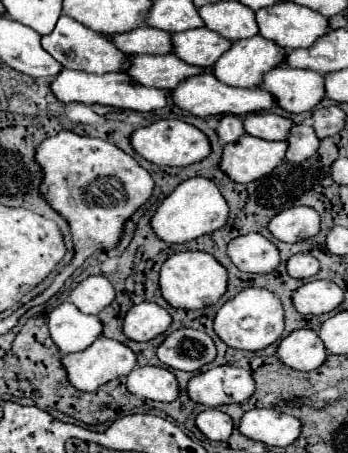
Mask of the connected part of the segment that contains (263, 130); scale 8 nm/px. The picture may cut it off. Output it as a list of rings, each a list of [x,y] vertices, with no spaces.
[[[250,113],[244,119],[246,133],[266,141],[284,141],[292,125],[294,121],[290,117],[274,115],[274,113]]]

